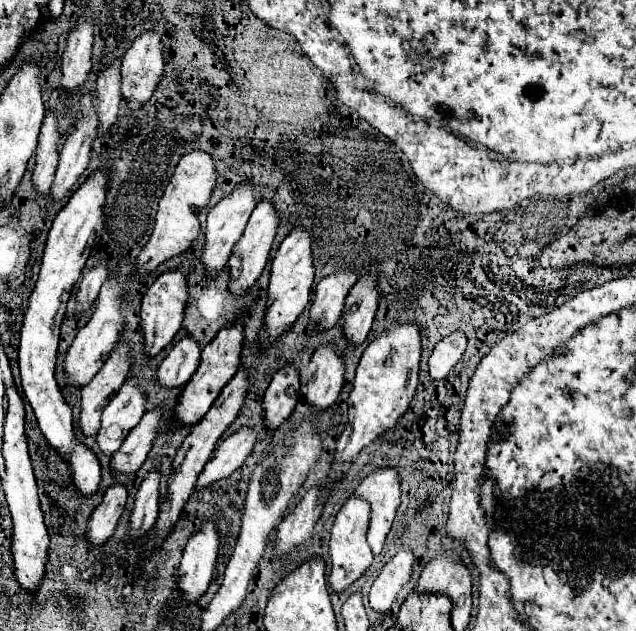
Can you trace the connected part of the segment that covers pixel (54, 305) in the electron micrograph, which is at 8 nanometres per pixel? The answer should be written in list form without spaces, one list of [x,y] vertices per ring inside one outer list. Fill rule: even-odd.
[[[110,160],[104,162],[102,168],[98,168],[94,174],[90,174],[84,184],[70,196],[68,204],[58,212],[56,220],[52,222],[44,260],[40,268],[40,278],[36,282],[36,288],[30,296],[28,310],[24,316],[24,326],[20,332],[20,352],[18,352],[18,364],[20,364],[20,376],[22,376],[22,390],[34,408],[36,420],[40,424],[40,430],[48,444],[58,452],[58,456],[64,458],[72,482],[78,490],[78,494],[92,498],[102,482],[102,466],[96,454],[86,448],[72,424],[72,410],[66,404],[62,390],[56,382],[56,350],[60,340],[60,324],[66,312],[66,302],[70,296],[72,286],[76,284],[80,270],[84,268],[86,258],[90,256],[90,250],[94,242],[100,238],[104,228],[104,206],[106,206],[106,192],[110,188],[112,180],[112,166]]]

